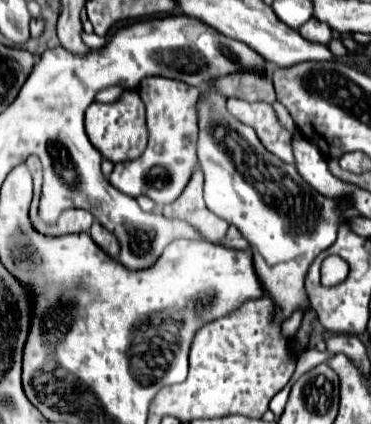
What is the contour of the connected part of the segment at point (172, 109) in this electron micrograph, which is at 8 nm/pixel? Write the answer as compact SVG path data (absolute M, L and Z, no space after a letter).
M145 77L139 85L139 95L147 109L147 131L149 131L149 143L141 157L133 161L117 163L113 169L113 175L109 175L109 181L113 177L113 187L119 191L139 197L147 195L153 199L159 207L173 203L189 183L193 171L197 169L199 161L195 155L197 145L197 97L199 89L185 85L183 81L169 81L167 77Z

